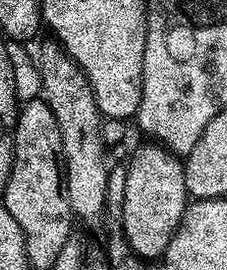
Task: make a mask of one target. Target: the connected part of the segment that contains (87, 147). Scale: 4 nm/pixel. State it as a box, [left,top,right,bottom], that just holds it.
[40,37,110,220]

